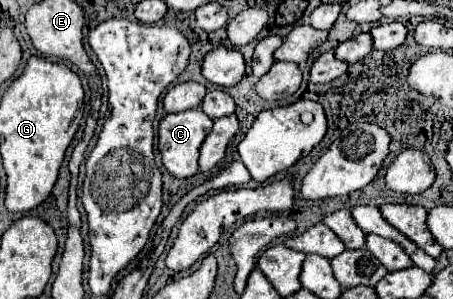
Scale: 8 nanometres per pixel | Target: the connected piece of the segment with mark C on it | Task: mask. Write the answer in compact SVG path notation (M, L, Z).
M184 110L178 114L168 114L166 118L162 118L160 126L158 126L158 150L160 154L164 154L164 168L176 176L176 178L190 178L198 172L198 150L204 142L204 138L210 134L212 130L212 120L200 110Z

